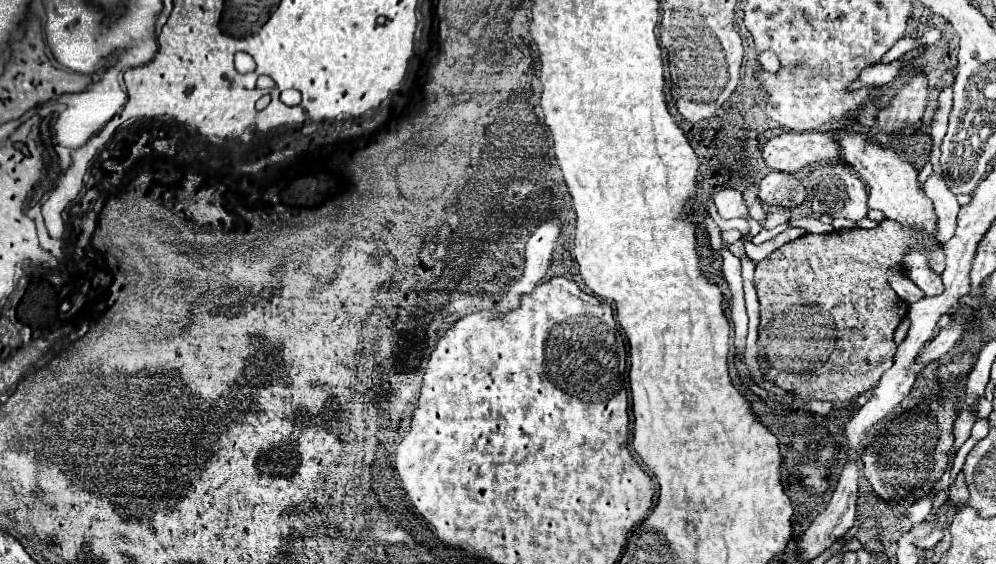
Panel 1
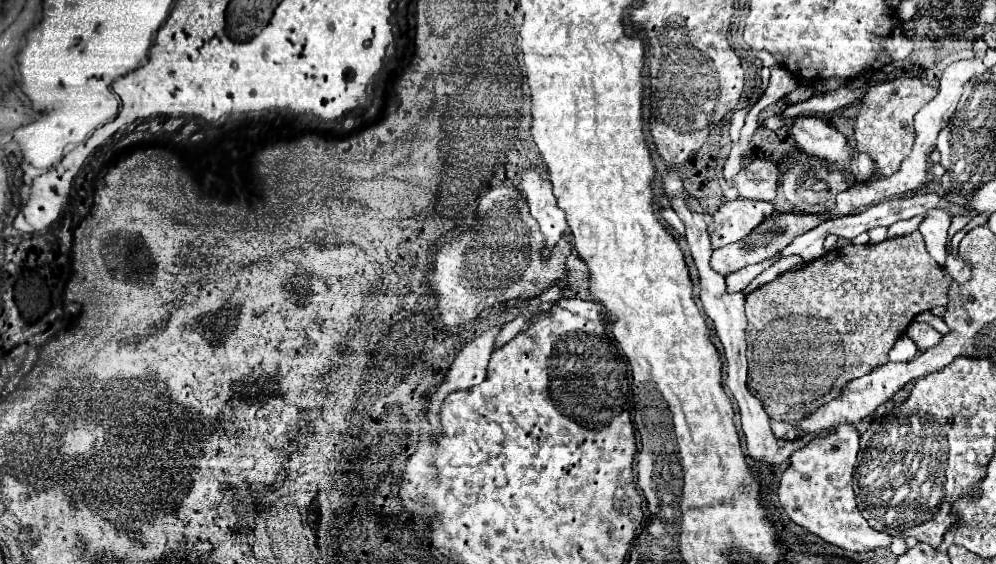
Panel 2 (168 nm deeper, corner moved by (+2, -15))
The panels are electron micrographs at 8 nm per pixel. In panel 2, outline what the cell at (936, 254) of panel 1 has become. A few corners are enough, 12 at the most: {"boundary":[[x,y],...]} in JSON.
{"boundary":[[919,232],[747,296],[747,388],[797,424],[951,278]]}

